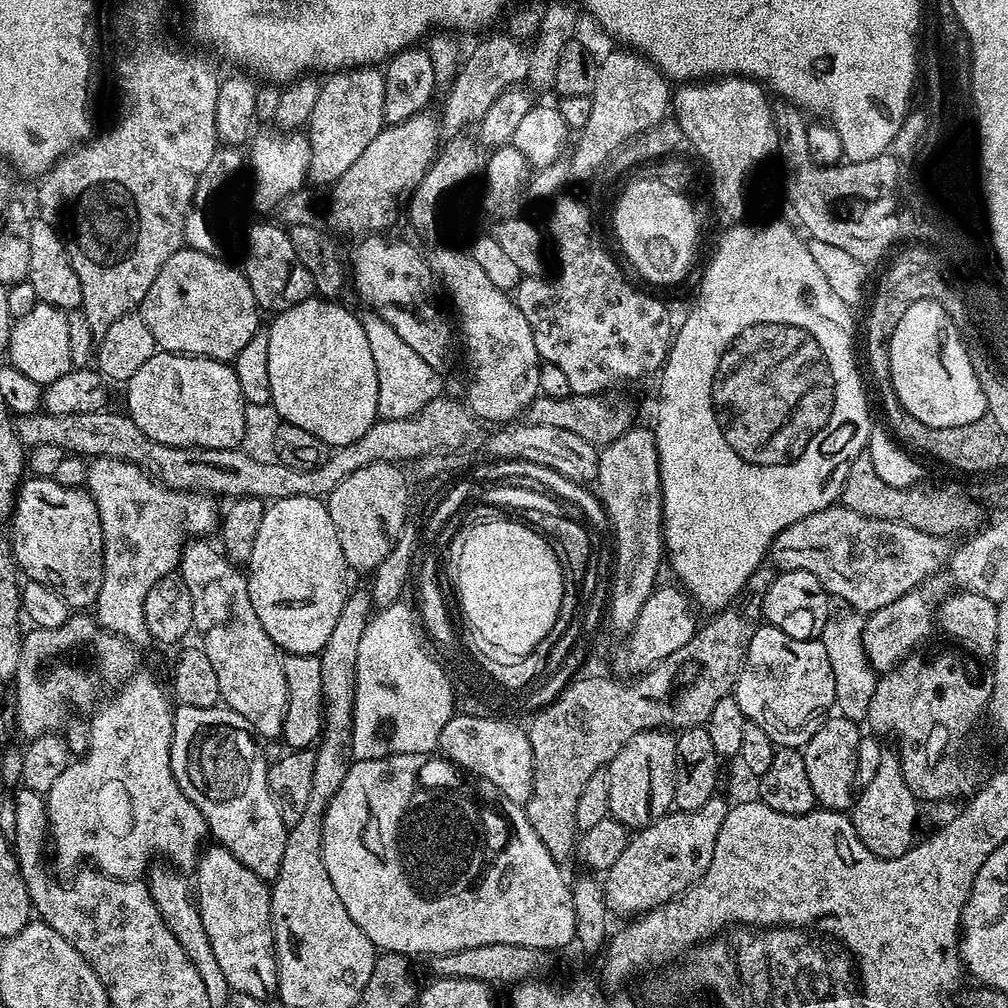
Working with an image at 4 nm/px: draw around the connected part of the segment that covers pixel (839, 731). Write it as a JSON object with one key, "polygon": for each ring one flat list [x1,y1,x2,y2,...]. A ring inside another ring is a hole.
{"polygon":[[839,714,829,715,823,726,814,734,814,738,810,738,810,742,802,749,806,762,806,774,810,778,814,798,821,809,847,813,854,803,854,793,858,788,858,783,856,784,856,755,860,752,860,728,861,725,857,721,848,720]]}

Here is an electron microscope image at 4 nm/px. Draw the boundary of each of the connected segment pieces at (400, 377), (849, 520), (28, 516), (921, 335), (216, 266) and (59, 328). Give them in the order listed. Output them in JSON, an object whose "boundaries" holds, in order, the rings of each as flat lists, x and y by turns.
{"boundaries":[[[364,310,359,313,362,330,370,342,370,354,374,354,374,370,378,370,378,413,383,419,410,418,408,394,418,394,418,410,441,395,441,373,429,366,413,348,402,342,394,326,386,322,377,312]],[[843,506,823,508,782,530,772,539,770,560,780,572,806,570,822,582,829,597,845,600,849,609,860,614,871,614,882,610,882,606,890,606,890,602,898,602,908,592,921,587,927,576,932,575,950,556,949,541,943,536,926,534,914,526,906,526,897,520,879,520,858,514]],[[32,476,20,484,15,508,10,515,13,554,19,571,27,579,42,582,42,586,54,590,54,594,58,594,58,598,62,598,62,602,66,602,69,609,88,610,95,605,98,590,102,590,104,573,104,543,98,506,94,506,92,495,83,487,67,488,58,481,59,479,47,476]],[[930,299,920,300,909,306,889,340,888,356,889,373,898,402,902,402,902,406,927,427,966,426,966,422,981,420,988,411,986,394,983,393,978,375,971,365,968,345,938,302]],[[181,246,166,266,158,270,154,286,146,290,138,315,154,334,157,349,180,352,183,356,205,356,211,360,235,361,236,356,261,329,261,309,256,307,254,290,239,267,227,264,220,256,211,256]],[[39,303,34,306,34,310,30,310,30,314,12,320,6,360,18,370,22,370,26,378,34,378,34,382,42,386,54,382,54,378,62,378,62,374,71,372,74,365,70,358,68,312,63,308]]]}

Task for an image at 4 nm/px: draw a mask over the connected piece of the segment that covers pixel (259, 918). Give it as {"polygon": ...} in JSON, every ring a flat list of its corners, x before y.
{"polygon":[[208,846,201,851,200,858,196,862,194,875,196,875,196,880,194,876,194,899,200,910,202,926,206,926,206,938,210,938,214,958,218,958,218,966,222,969,222,974,226,974,229,989,232,992,250,994,250,998,261,1002,267,1002,270,998,273,999,276,996,276,987,278,986,278,970,276,969,276,943,272,933,272,894,269,885,262,878,258,878,258,874,254,874,254,870,246,870,246,866,242,866,242,862,238,862,238,858,234,858,234,854,230,854,230,850,219,846]]}

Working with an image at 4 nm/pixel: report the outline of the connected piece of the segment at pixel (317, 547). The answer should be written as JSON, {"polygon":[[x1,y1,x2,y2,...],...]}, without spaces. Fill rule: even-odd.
{"polygon":[[291,496,290,498,271,501,262,514,262,526,258,529,258,538,254,538,254,554,246,565,246,575,254,614,258,614,258,622,262,622,262,630,266,630,266,634,270,634,270,638,281,653,294,656,314,656,320,653,330,639,334,625,338,623,338,614,342,614,342,606,350,591,350,585,348,585,350,569,342,554,342,546,338,546,338,530,334,526,334,522,330,522,327,503,322,502,321,497,318,496]]}

